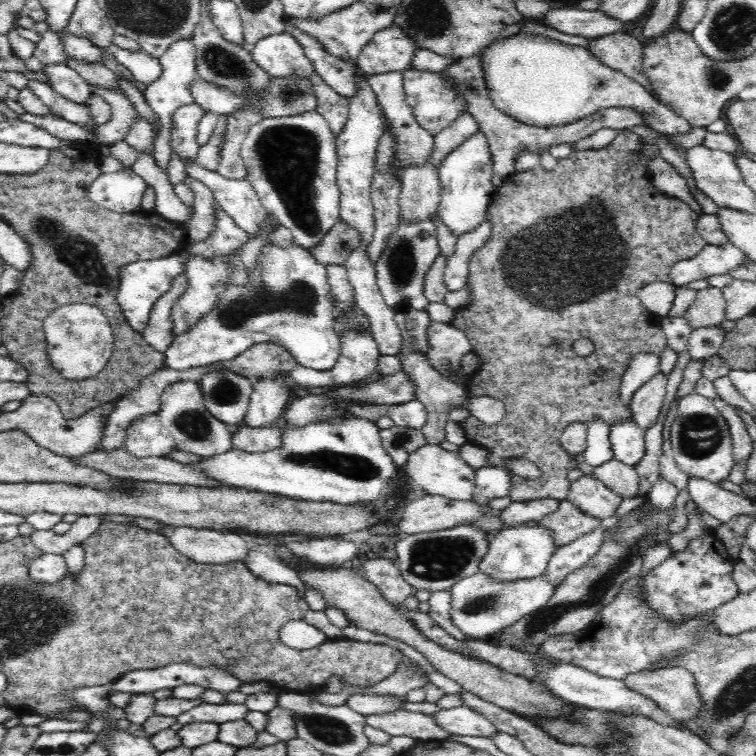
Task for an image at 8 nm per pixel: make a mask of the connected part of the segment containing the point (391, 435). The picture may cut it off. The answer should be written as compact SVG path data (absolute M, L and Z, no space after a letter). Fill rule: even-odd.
M396 424L392 428L380 429L379 435L384 450L397 467L404 466L412 452L429 443L420 429Z

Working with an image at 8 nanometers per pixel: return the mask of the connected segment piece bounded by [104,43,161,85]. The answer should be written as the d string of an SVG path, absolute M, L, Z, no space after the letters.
M110 43L110 46L107 46L104 50L115 56L118 64L128 68L132 77L142 84L148 85L156 82L158 77L161 76L161 62L159 59L150 56L143 50L132 52L125 48L120 48L114 43Z

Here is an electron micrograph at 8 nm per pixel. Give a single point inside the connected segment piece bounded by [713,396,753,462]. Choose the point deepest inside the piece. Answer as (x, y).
(741, 442)

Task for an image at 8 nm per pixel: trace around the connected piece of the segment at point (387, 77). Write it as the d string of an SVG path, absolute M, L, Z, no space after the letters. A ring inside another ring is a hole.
M384 72L369 76L369 84L372 91L378 98L384 120L389 122L390 131L395 135L397 141L397 158L392 161L392 171L399 176L405 166L412 163L423 163L431 158L434 148L434 135L427 132L425 128L420 127L416 121L410 105L406 101L406 92L403 88L404 76L403 72Z

